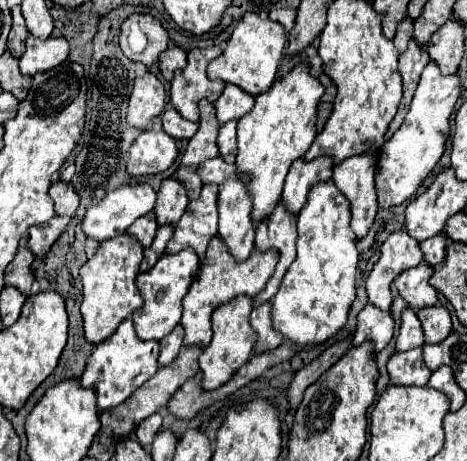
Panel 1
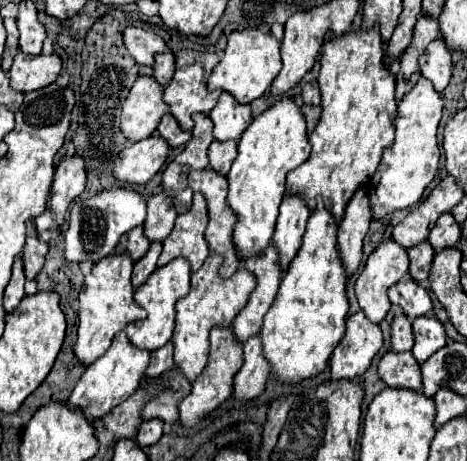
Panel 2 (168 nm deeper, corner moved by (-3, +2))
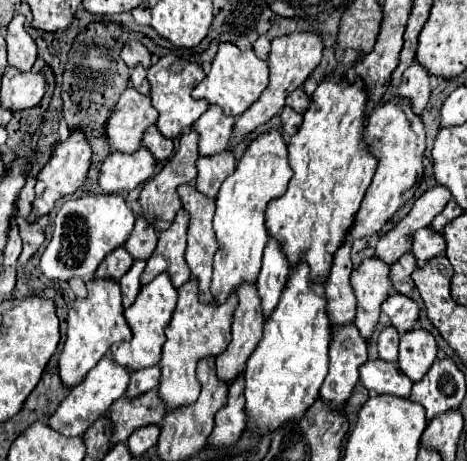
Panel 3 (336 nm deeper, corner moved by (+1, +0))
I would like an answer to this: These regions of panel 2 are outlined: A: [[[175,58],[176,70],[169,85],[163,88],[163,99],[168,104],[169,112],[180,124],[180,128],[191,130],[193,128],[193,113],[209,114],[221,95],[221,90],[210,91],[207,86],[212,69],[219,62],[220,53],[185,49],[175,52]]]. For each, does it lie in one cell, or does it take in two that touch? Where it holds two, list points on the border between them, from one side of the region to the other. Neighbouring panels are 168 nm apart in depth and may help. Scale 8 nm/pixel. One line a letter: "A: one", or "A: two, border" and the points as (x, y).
A: one

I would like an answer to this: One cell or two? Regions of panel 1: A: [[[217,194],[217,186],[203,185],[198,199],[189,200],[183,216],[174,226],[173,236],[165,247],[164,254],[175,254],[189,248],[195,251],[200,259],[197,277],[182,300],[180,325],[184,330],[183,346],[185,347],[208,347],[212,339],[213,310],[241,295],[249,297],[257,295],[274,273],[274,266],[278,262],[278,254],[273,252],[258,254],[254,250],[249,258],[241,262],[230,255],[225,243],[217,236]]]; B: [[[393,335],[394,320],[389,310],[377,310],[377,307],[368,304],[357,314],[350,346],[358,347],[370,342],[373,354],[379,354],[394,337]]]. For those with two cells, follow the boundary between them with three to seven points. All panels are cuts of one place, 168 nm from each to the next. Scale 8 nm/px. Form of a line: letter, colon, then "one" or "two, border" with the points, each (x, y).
A: two, border (216, 236), (208, 243), (205, 254), (200, 260)
B: one

